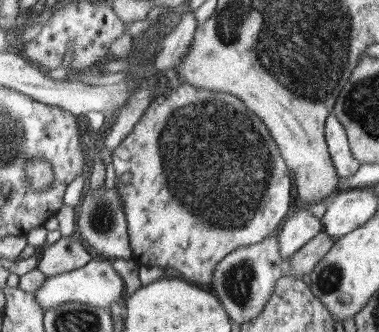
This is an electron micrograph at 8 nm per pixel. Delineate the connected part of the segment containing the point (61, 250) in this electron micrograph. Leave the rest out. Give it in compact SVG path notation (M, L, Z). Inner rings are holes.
M73 235L61 237L41 253L37 270L46 277L60 275L83 268L91 261L89 251Z

